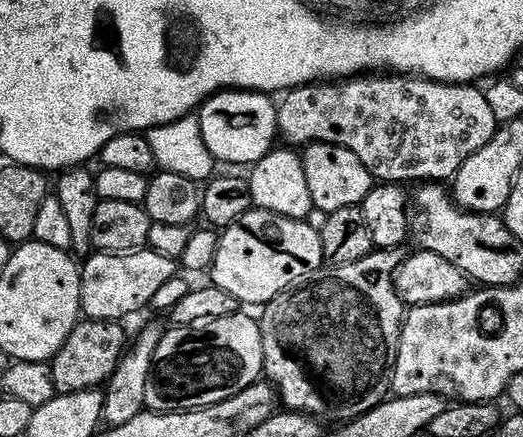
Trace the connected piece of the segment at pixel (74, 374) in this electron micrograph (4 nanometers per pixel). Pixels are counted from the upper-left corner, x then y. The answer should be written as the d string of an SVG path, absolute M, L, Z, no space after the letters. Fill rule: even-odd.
M79 319L49 361L55 393L79 392L105 385L128 348L128 336L126 338L122 327L116 320Z

